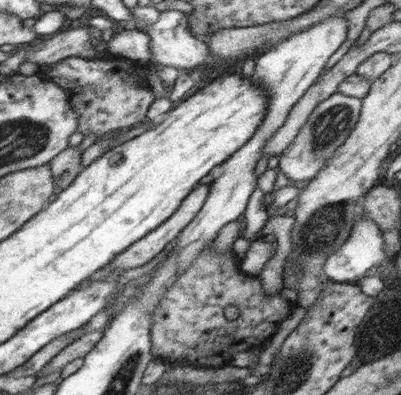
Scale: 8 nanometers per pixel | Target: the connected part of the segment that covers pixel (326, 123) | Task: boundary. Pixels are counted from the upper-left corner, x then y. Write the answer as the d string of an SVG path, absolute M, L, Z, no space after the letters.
M336 92L321 99L314 107L314 111L307 117L304 125L300 127L299 133L296 133L296 137L292 139L292 143L280 153L276 172L281 172L288 180L294 181L299 186L310 182L354 128L360 106L361 100L358 98Z

